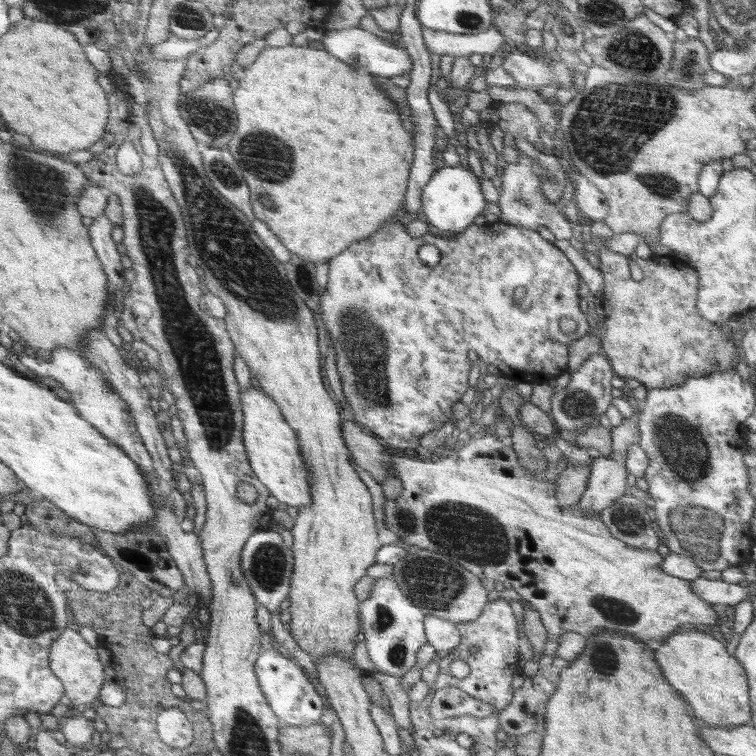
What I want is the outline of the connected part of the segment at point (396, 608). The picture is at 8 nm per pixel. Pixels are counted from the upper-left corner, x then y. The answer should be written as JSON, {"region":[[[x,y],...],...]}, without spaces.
{"region":[[[393,574],[376,579],[371,591],[372,594],[361,604],[362,634],[368,655],[380,674],[404,677],[416,665],[416,653],[420,647],[428,642],[428,636],[424,636],[424,610],[398,588]]]}

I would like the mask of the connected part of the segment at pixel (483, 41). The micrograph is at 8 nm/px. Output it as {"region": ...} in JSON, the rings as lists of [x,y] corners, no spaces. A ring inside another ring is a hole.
{"region":[[[492,24],[476,34],[456,34],[429,28],[423,30],[423,41],[430,54],[468,57],[471,54],[494,54],[509,46],[508,40]]]}

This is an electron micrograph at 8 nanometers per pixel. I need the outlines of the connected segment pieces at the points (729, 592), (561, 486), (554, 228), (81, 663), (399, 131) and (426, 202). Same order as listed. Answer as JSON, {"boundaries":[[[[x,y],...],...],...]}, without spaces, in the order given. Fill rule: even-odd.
{"boundaries":[[[[703,577],[690,580],[693,591],[710,604],[737,605],[749,597],[749,588],[730,584],[722,579],[711,580]]],[[[570,466],[559,474],[556,480],[557,499],[562,507],[571,507],[579,502],[590,473],[589,466]]],[[[528,162],[508,163],[502,172],[502,188],[500,200],[500,224],[518,225],[532,230],[545,226],[559,240],[569,240],[573,236],[572,222],[569,222],[563,212],[554,206],[541,192],[540,180],[534,176],[533,168]]],[[[66,629],[62,633],[62,640],[54,644],[54,652],[49,652],[49,668],[54,668],[58,672],[58,679],[65,686],[65,696],[72,702],[71,708],[86,704],[86,702],[96,702],[98,692],[104,684],[104,666],[98,660],[96,650],[86,642],[78,630]]],[[[290,44],[283,47],[266,47],[256,57],[256,60],[243,71],[240,71],[242,78],[239,80],[239,86],[233,91],[233,103],[236,114],[238,114],[238,130],[234,133],[234,138],[227,144],[228,150],[232,153],[238,164],[244,181],[250,186],[250,203],[253,206],[254,218],[262,220],[268,224],[268,228],[278,236],[278,240],[294,254],[308,262],[328,262],[330,258],[338,256],[344,252],[348,246],[342,244],[352,244],[352,242],[362,241],[368,236],[376,234],[376,231],[382,224],[395,219],[401,213],[402,200],[408,188],[408,170],[412,166],[414,158],[414,146],[412,146],[411,134],[406,132],[400,124],[400,116],[396,112],[396,106],[376,88],[374,84],[375,77],[366,72],[358,74],[350,68],[349,64],[341,61],[337,56],[322,50],[314,50],[314,47],[297,46]],[[262,196],[268,196],[272,200],[272,206],[262,204]]],[[[444,165],[441,169],[434,172],[430,181],[424,186],[421,195],[421,214],[422,219],[428,225],[442,230],[442,232],[454,232],[460,234],[474,224],[486,208],[486,200],[480,190],[480,182],[474,176],[472,170],[466,170],[462,165],[449,167]]]]}

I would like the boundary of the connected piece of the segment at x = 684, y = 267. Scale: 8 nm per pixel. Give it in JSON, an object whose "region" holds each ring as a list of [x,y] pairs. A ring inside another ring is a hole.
{"region":[[[600,247],[600,272],[605,285],[602,306],[606,314],[606,329],[602,332],[602,348],[599,351],[613,364],[614,372],[621,378],[635,378],[647,389],[665,389],[677,386],[677,380],[688,377],[703,377],[728,369],[734,369],[732,358],[736,356],[736,346],[722,334],[720,326],[704,320],[698,313],[697,292],[700,276],[679,256],[660,255],[642,260],[635,253],[624,257]],[[630,264],[638,264],[643,270],[643,278],[636,281],[630,277]]]}

